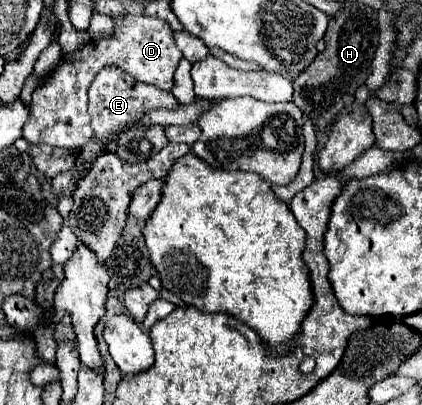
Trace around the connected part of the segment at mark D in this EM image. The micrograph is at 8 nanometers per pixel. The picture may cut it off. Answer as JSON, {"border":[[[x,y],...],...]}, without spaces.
{"border":[[[118,16],[114,18],[116,34],[108,40],[98,40],[86,44],[82,50],[66,52],[58,66],[44,78],[44,84],[34,90],[32,96],[32,116],[24,126],[24,138],[30,144],[50,144],[70,150],[80,150],[92,138],[90,116],[88,116],[88,88],[106,64],[116,64],[122,70],[128,70],[138,80],[146,84],[160,86],[170,90],[174,84],[174,70],[182,58],[182,52],[176,48],[172,30],[168,22],[152,16]]]}

